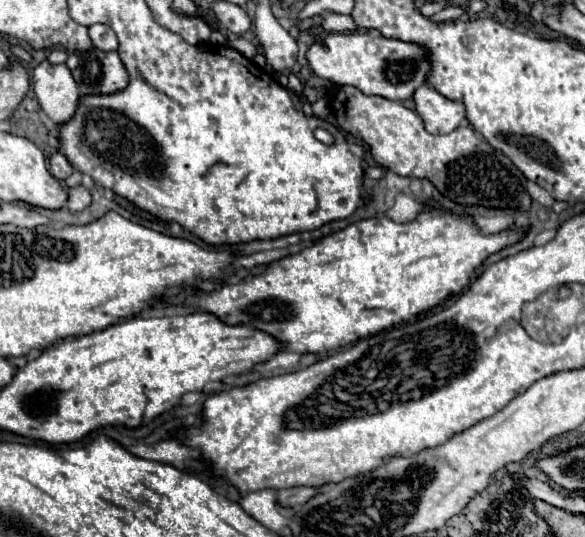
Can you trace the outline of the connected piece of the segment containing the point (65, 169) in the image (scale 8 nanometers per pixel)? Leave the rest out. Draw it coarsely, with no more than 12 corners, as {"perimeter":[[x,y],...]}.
{"perimeter":[[60,152],[50,158],[54,178],[66,180],[74,168]]}

